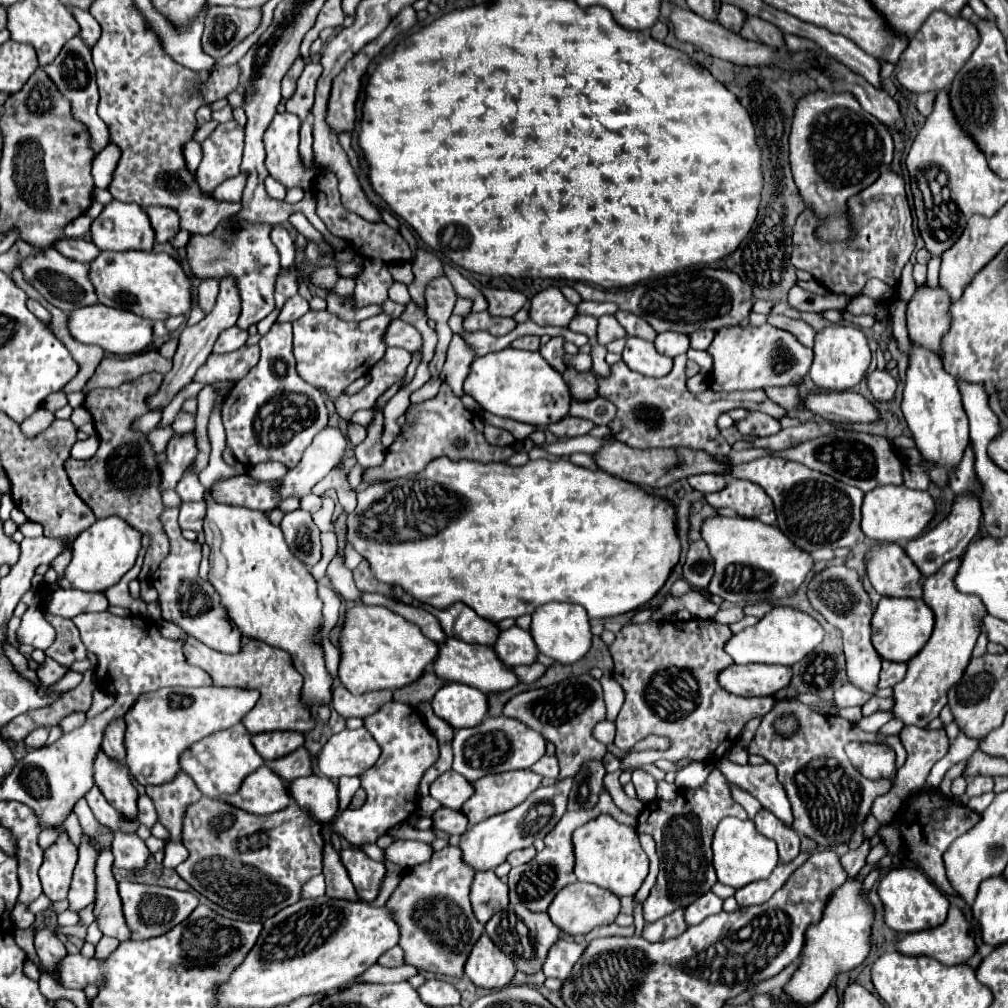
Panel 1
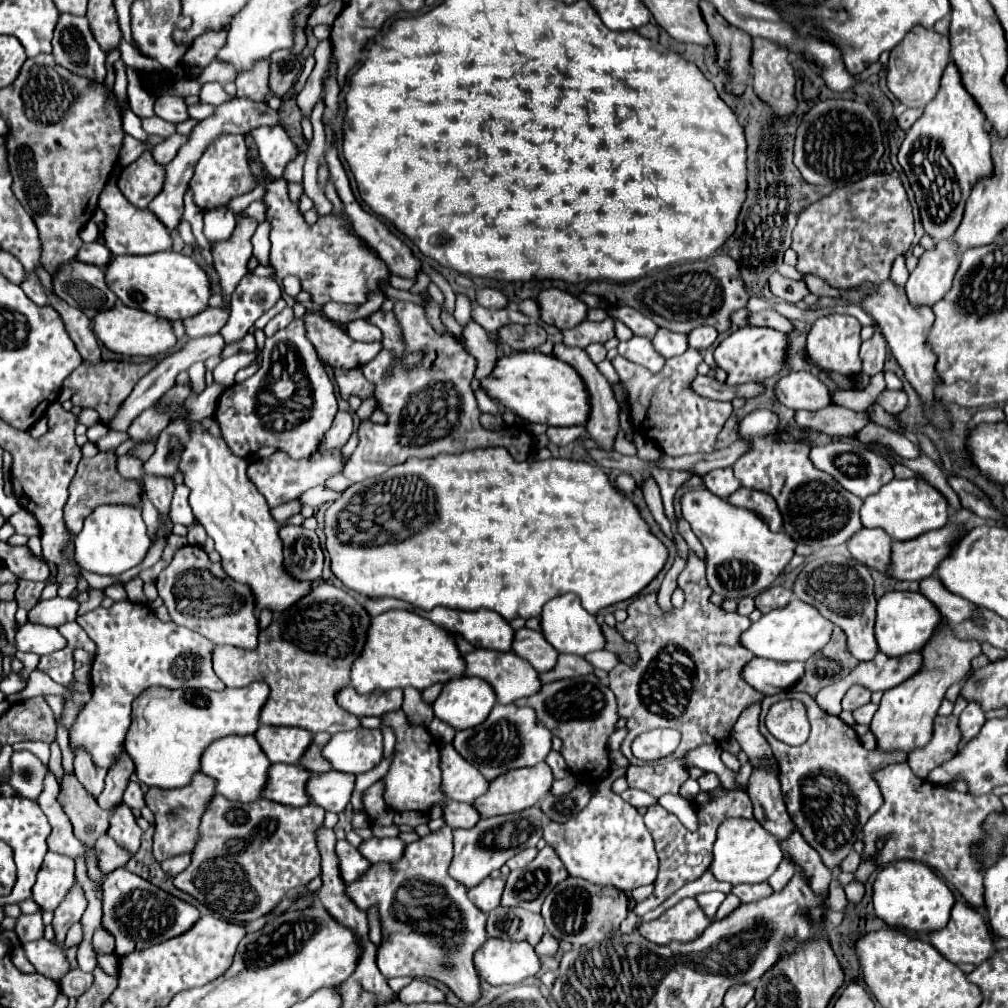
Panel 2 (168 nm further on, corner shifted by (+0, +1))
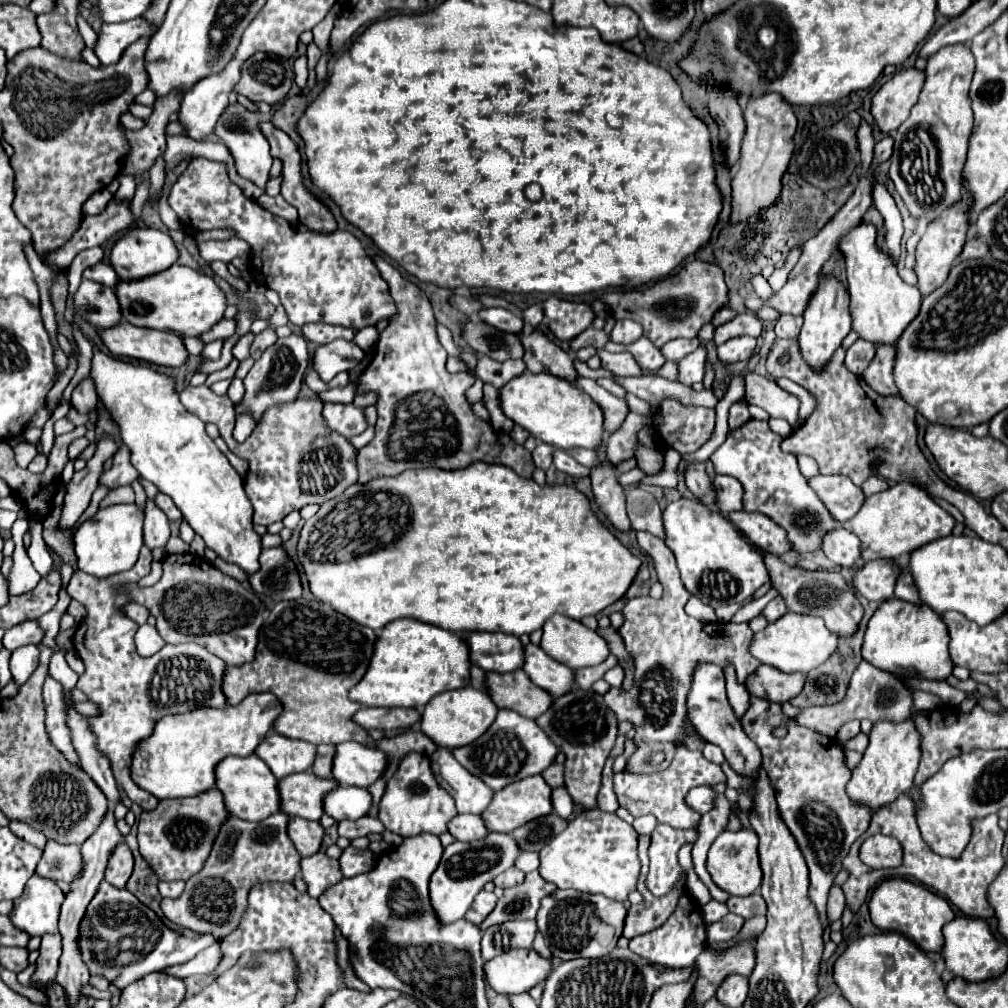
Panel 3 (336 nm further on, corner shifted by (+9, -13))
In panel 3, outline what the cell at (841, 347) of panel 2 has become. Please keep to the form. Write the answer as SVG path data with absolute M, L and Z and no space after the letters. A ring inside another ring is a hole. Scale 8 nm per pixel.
M828 276L824 280L820 280L820 286L814 292L814 296L812 296L812 300L810 300L810 304L808 304L806 312L804 312L804 326L802 326L802 332L798 336L800 354L802 354L804 362L814 372L822 372L824 370L824 366L832 360L834 352L840 348L842 340L852 330L848 304L850 304L850 298L848 298L844 286L834 276Z

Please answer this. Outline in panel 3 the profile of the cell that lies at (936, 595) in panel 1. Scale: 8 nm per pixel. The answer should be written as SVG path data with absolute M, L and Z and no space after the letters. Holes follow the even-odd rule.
M912 710L912 714L902 722L894 720L874 722L872 732L868 734L870 744L864 752L864 758L852 770L852 778L846 786L846 792L850 798L854 798L854 802L868 804L872 810L876 810L912 788L912 778L920 762L920 744L922 744L922 736L918 734L914 724L914 712L916 710Z

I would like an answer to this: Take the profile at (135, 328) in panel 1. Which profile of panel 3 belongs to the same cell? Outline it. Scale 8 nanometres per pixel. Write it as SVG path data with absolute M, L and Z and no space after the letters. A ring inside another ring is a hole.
M120 320L120 324L112 326L112 328L104 328L98 330L102 344L110 350L112 356L116 358L136 358L136 360L144 360L150 364L158 364L158 366L182 366L188 358L188 352L182 344L180 336L174 336L172 332L160 332L160 330L150 330L150 328L140 328L140 326L132 326L126 324L126 320Z

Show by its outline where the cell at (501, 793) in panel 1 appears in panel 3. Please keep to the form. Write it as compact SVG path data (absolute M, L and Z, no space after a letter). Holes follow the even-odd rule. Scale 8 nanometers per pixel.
M530 776L524 780L518 780L514 784L508 784L506 788L498 790L490 802L490 806L480 814L486 828L490 832L514 832L528 820L534 820L536 816L546 816L552 812L550 804L550 786L542 780L542 776Z

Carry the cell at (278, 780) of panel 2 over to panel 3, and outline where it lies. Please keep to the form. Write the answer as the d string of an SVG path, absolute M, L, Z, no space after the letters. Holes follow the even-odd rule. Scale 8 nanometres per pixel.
M312 772L290 774L290 776L286 776L286 778L282 778L282 780L278 782L278 790L280 790L280 810L282 810L284 814L288 814L288 816L302 816L302 818L306 818L306 820L318 820L318 818L324 814L324 812L322 812L322 796L324 796L324 792L332 790L334 786L338 786L338 784L334 784L334 780L322 780L322 778L314 776Z

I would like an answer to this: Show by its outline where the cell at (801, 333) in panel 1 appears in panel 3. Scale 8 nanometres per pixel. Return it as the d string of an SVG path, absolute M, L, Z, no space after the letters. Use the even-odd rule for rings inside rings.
M742 312L734 320L730 320L730 322L716 328L714 342L724 344L724 342L728 342L732 338L738 338L738 336L758 338L760 334L762 334L762 322L758 320L758 316L754 316L752 312Z

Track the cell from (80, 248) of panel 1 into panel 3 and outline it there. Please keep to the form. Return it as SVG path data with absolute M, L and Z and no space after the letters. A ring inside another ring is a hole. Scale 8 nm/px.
M98 262L98 264L90 266L90 268L86 268L84 278L100 282L100 284L110 286L110 288L114 288L114 284L118 282L118 276L114 276L114 268L110 264L106 264L106 262Z

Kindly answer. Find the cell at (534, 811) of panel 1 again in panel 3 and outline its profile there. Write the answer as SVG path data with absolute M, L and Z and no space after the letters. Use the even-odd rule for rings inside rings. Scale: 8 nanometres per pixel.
M490 832L482 840L454 842L446 846L440 866L436 868L430 880L430 898L432 898L434 910L438 912L438 918L442 922L454 922L464 918L474 896L484 888L484 884L494 880L498 874L502 874L510 866L514 866L518 854L520 854L520 846L514 840L514 836L498 834L498 832Z

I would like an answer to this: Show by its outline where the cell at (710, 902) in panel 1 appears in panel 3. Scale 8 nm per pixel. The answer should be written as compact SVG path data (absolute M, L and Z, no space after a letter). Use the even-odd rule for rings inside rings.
M710 900L708 904L702 906L702 916L706 920L706 924L712 924L712 922L718 922L720 918L724 918L728 914L728 906L722 904L722 902L716 902L716 900Z

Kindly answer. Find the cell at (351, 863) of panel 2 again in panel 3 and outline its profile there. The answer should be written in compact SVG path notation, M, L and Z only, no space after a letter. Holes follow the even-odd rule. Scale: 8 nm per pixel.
M318 852L310 858L302 858L302 878L308 884L308 894L312 898L322 896L326 888L338 884L338 880L340 882L344 880L340 862L326 856L326 852Z

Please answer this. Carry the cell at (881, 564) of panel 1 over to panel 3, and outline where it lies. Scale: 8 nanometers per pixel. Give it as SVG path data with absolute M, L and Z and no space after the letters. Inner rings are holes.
M838 528L838 532L830 532L830 536L826 536L826 540L822 542L822 550L826 558L838 566L852 568L862 564L860 540L844 528Z

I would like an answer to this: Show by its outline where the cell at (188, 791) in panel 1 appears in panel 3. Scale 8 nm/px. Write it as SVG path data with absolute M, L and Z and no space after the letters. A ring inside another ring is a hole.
M210 788L192 798L160 800L154 810L144 810L138 822L140 854L154 870L158 880L188 880L200 872L210 854L218 824L228 818L224 800L218 788Z

